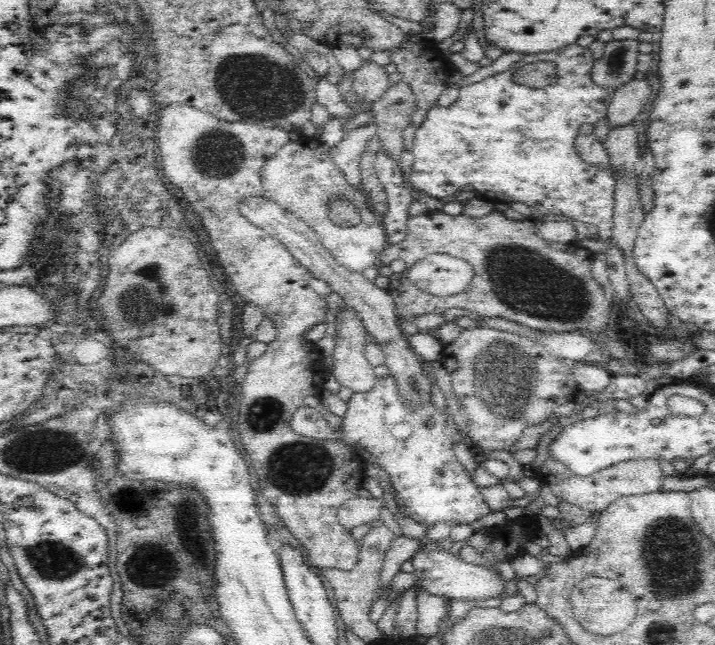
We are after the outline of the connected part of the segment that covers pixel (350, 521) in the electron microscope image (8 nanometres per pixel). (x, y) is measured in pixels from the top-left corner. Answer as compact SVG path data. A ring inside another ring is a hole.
M359 497L352 498L340 508L338 512L339 524L350 532L353 528L379 519L379 511L383 506L382 499L376 500L373 497L370 500Z

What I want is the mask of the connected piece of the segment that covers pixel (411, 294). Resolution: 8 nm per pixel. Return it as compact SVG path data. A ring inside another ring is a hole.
M496 206L487 216L472 218L463 213L453 216L431 211L411 216L407 233L399 245L387 245L379 258L382 265L403 260L405 270L389 277L387 292L394 299L397 318L412 320L422 314L442 314L449 308L461 308L480 318L514 320L540 331L593 332L601 338L599 352L603 361L625 356L622 342L606 334L613 302L610 292L594 277L594 253L580 245L580 258L568 246L546 242L532 219L508 219ZM430 254L448 254L468 262L475 272L468 289L454 296L438 297L418 290L407 272Z

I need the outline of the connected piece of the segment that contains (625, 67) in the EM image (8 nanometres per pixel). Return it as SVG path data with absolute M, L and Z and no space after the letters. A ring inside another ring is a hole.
M611 40L606 43L602 60L596 59L593 63L591 80L614 90L636 78L641 55L638 48L639 40Z

